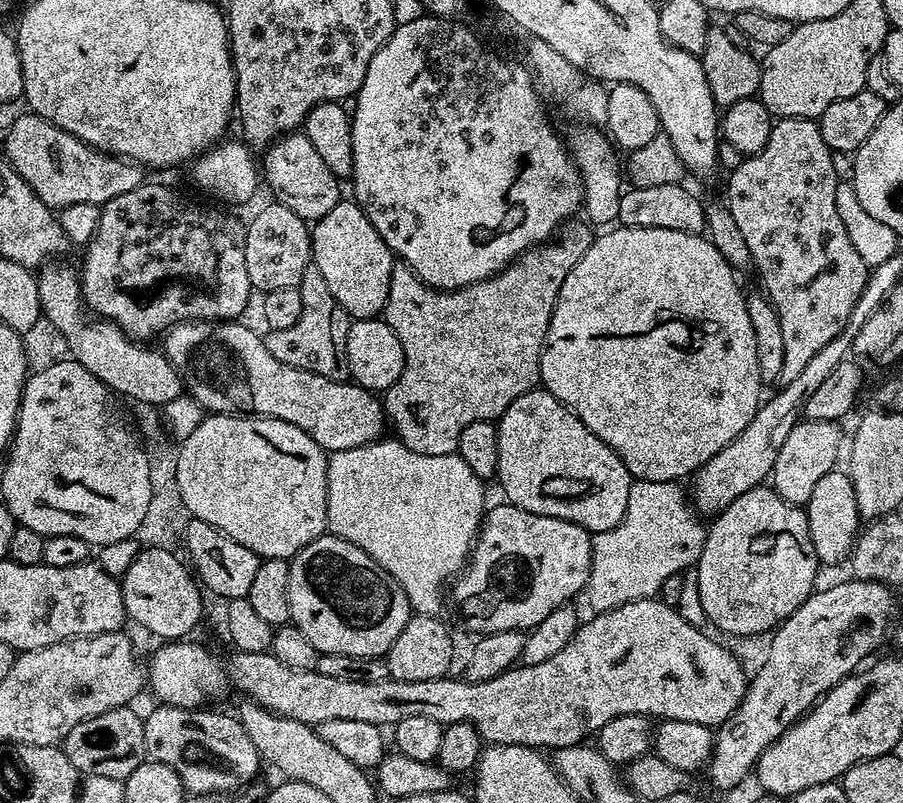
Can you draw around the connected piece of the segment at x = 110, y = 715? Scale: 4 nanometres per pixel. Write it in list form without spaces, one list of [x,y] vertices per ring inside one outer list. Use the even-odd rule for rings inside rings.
[[[125,706],[106,710],[106,714],[98,714],[98,718],[90,718],[86,722],[78,722],[74,730],[63,740],[62,747],[66,758],[76,767],[76,771],[84,776],[97,776],[98,778],[114,778],[115,780],[127,780],[134,770],[138,770],[140,764],[146,760],[146,734],[141,713],[135,712],[135,707]]]

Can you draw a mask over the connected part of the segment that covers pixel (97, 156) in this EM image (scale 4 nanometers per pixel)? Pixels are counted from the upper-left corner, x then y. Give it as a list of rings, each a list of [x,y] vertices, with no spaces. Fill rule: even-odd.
[[[25,113],[15,118],[2,150],[19,176],[48,208],[63,210],[76,204],[103,206],[105,202],[136,189],[144,182],[144,172],[139,165],[84,144],[36,113]]]

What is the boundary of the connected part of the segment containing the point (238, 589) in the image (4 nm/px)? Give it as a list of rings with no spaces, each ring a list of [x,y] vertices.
[[[189,519],[184,527],[183,546],[188,551],[187,559],[198,577],[199,583],[207,591],[209,588],[214,595],[221,596],[221,601],[224,602],[243,600],[247,597],[250,585],[254,583],[254,573],[258,571],[261,562],[261,557],[256,556],[254,550],[246,550],[246,546],[242,546],[242,542],[234,542],[234,538],[230,538],[219,532],[214,526],[210,526],[210,522],[194,519]]]

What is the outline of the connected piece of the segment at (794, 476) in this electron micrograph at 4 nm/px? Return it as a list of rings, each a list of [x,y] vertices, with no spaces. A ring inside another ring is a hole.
[[[801,419],[799,424],[790,430],[786,442],[782,442],[782,450],[778,450],[778,458],[774,458],[774,466],[770,477],[770,487],[774,489],[786,502],[807,505],[814,485],[821,478],[837,467],[836,459],[841,459],[840,427],[835,420]]]

